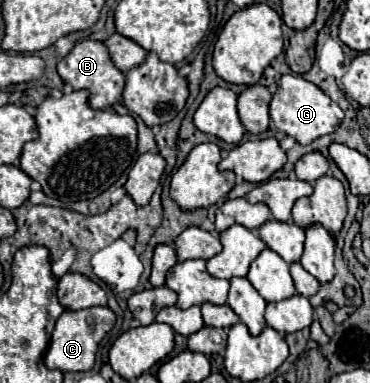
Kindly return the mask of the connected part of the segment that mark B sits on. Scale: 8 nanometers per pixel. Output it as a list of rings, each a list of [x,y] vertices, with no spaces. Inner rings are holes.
[[[95,40],[77,42],[75,48],[65,58],[59,60],[57,72],[63,78],[63,82],[73,86],[73,90],[83,90],[83,88],[89,90],[89,106],[95,108],[95,110],[109,108],[109,106],[113,106],[115,102],[121,100],[125,76],[113,66],[109,52],[107,52],[103,42],[95,42]]]

